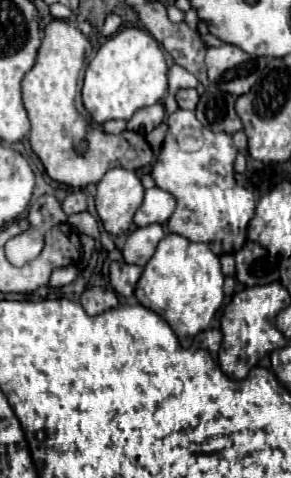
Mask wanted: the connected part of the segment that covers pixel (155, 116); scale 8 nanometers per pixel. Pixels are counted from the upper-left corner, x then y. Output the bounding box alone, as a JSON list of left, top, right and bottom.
[127,103,165,135]

